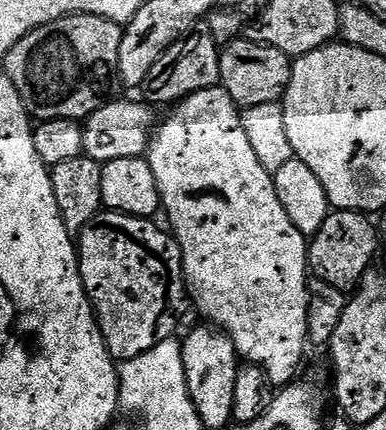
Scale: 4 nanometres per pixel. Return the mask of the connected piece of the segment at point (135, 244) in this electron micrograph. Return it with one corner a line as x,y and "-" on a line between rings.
101,211
93,221
81,229
78,234
78,256
80,258
80,274
84,280
84,290
88,293
88,299
92,303
96,320
100,323
100,330
104,333
104,341
108,345
108,350
113,361
119,363
121,361
129,361
138,355
142,355
146,351
150,351
150,347
154,347
158,343
169,340
173,336
172,333
176,329
176,324
180,321
180,308
183,307
184,301
186,305
186,286
184,283
184,260
180,254
180,245
171,232
162,230
156,226
155,220
147,217
131,217
125,213
113,213
111,211

